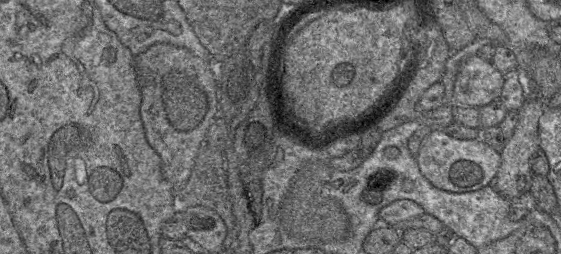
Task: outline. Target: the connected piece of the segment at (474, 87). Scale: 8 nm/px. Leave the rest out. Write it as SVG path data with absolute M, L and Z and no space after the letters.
M477 55L467 57L459 66L453 86L453 102L480 108L499 99L504 75L490 61Z

